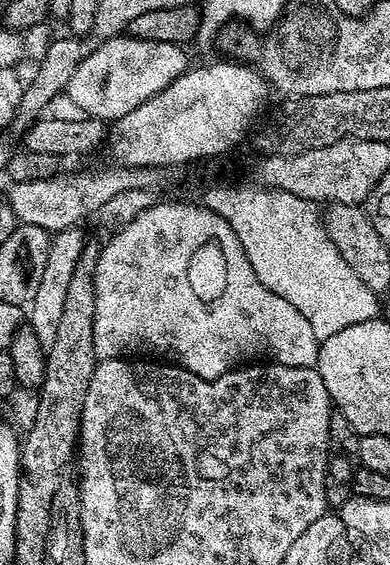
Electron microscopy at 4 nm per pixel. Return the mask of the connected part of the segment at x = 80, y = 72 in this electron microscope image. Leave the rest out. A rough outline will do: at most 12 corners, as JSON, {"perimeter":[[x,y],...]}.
{"perimeter":[[118,36],[75,68],[67,97],[116,123],[187,69],[184,49]]}

